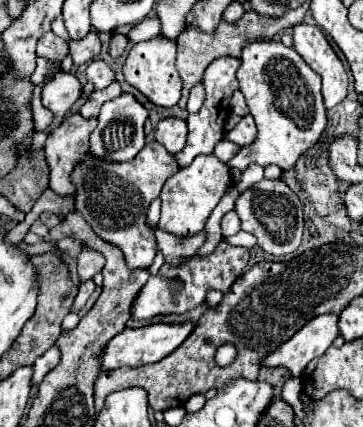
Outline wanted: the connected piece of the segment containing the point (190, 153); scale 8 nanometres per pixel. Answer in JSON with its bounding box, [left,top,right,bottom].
[174,57,240,167]

